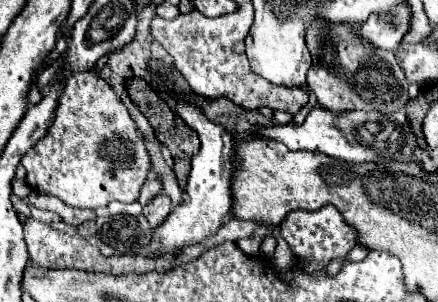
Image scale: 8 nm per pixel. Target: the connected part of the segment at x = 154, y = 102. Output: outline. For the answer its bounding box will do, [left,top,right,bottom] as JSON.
[126,78,200,190]

